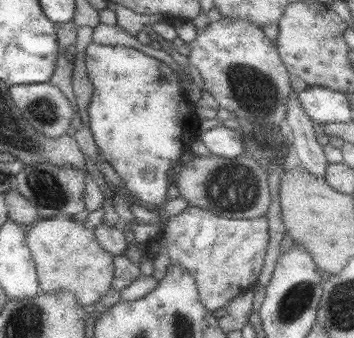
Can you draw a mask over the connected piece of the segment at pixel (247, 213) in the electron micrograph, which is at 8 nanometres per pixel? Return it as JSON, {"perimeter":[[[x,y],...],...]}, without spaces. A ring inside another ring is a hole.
{"perimeter":[[[212,154],[210,157],[197,156],[187,164],[182,165],[178,177],[178,192],[190,206],[201,207],[230,219],[250,219],[266,215],[270,207],[270,191],[266,167],[254,161],[250,155],[228,159]]]}

